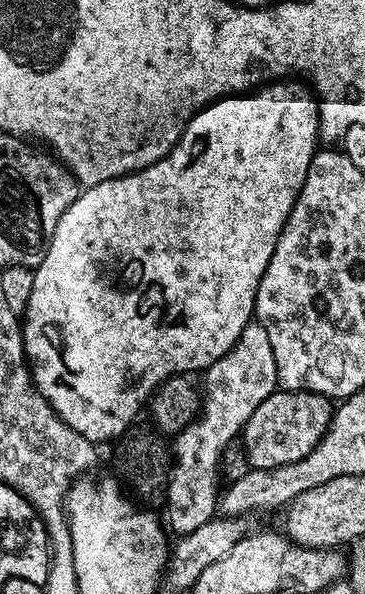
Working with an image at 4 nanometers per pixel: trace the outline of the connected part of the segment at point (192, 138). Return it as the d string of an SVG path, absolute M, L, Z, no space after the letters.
M280 78L242 94L223 96L214 100L191 117L183 128L179 141L169 150L164 160L158 160L140 172L118 176L100 184L84 187L78 198L61 214L57 230L49 242L49 250L39 267L34 269L33 290L27 309L21 317L23 351L31 369L35 388L49 402L49 406L77 434L86 440L115 442L134 423L139 411L155 394L155 389L171 376L202 373L217 358L229 354L229 350L241 338L241 330L252 323L255 315L255 299L261 278L273 258L273 250L279 241L281 230L299 197L305 174L309 174L309 162L315 157L319 134L319 101L306 83L296 83L291 78Z

